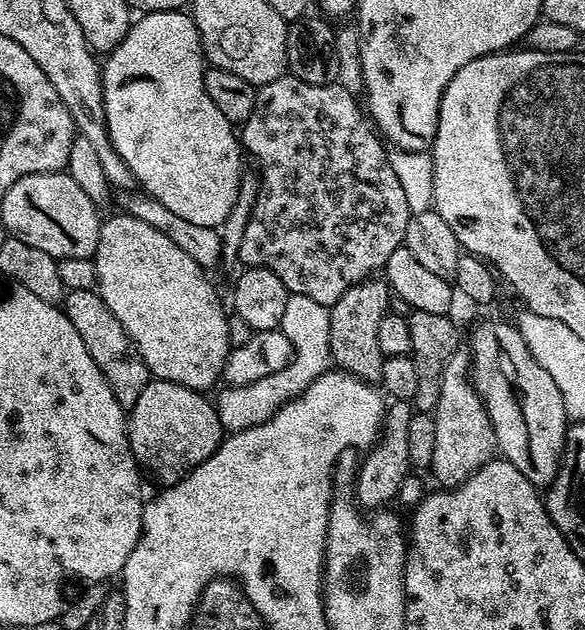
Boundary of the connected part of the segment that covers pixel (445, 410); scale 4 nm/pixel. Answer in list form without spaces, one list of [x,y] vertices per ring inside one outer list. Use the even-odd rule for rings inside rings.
[[[455,354],[451,361],[447,361],[447,369],[443,369],[443,385],[439,389],[437,409],[432,412],[436,436],[431,472],[445,489],[457,487],[470,479],[484,463],[494,458],[497,451],[495,429],[481,395],[474,391],[472,382],[467,378],[471,359],[468,354],[464,354]]]

